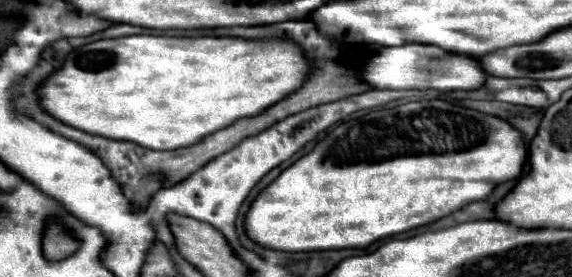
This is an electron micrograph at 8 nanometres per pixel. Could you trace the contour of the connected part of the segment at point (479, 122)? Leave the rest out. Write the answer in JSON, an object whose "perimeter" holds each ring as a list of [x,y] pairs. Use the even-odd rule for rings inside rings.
{"perimeter":[[[444,100],[380,108],[362,116],[360,122],[344,120],[336,124],[308,154],[282,170],[250,204],[244,216],[244,230],[252,242],[268,250],[310,252],[366,248],[376,240],[430,224],[468,202],[486,198],[498,182],[518,178],[524,162],[526,146],[520,132],[498,116],[488,116]]]}

